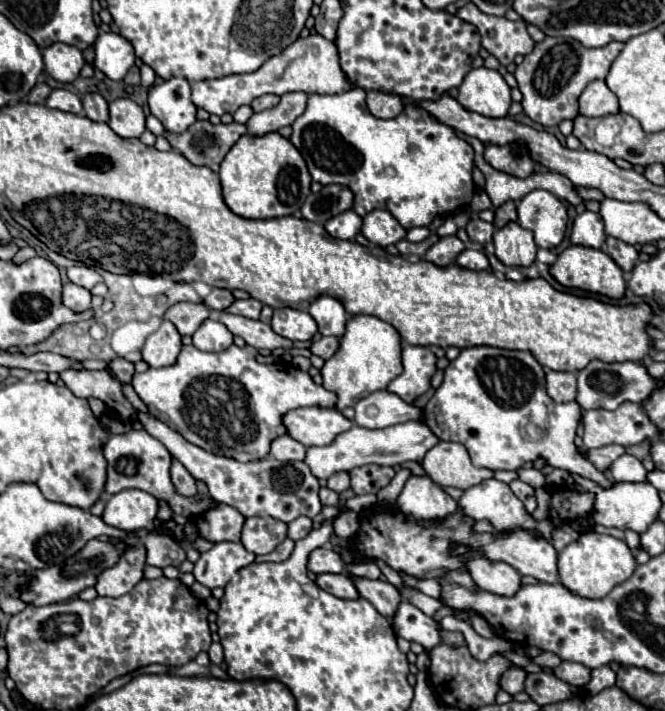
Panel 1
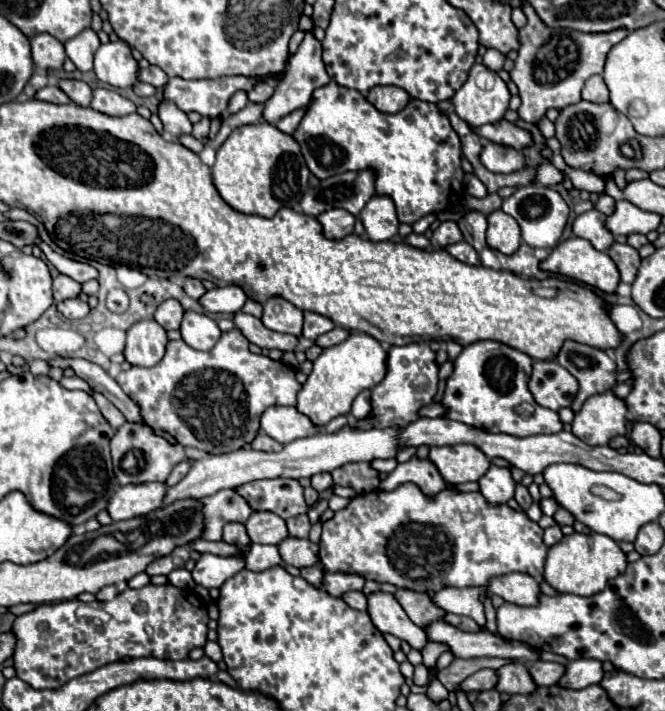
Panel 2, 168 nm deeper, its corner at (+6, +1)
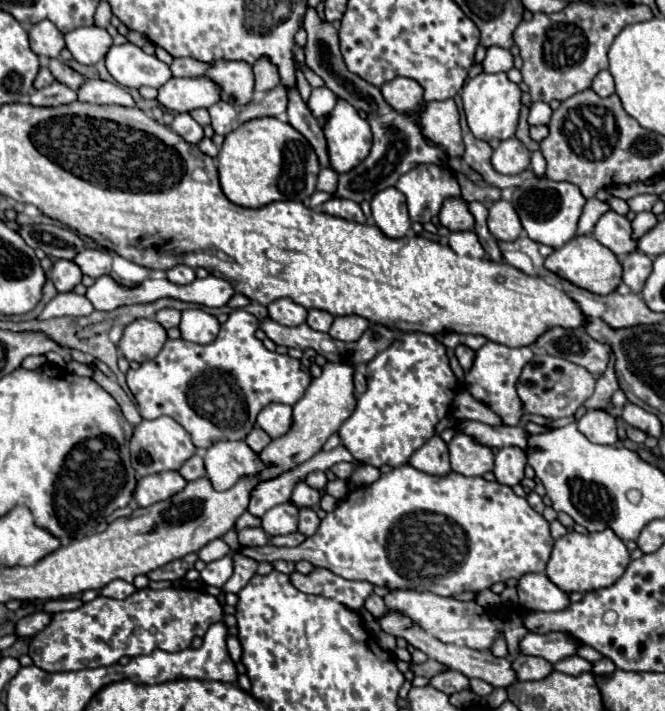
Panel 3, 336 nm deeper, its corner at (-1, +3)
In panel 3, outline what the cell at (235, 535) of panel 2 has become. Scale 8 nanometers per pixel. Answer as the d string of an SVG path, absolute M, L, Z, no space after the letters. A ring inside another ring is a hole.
M243 528L239 532L239 544L241 546L255 548L255 546L265 546L267 542L269 542L269 538L261 528Z

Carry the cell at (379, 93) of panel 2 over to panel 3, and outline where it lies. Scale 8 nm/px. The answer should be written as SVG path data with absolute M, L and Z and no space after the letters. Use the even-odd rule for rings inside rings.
M397 76L395 80L389 80L381 86L383 98L399 112L415 110L423 102L423 88L417 80Z

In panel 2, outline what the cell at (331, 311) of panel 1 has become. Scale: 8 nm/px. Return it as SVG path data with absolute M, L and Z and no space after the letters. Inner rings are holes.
M304 312L304 332L302 332L304 338L316 340L318 336L322 336L334 328L336 328L336 324L330 318L316 314L316 312Z

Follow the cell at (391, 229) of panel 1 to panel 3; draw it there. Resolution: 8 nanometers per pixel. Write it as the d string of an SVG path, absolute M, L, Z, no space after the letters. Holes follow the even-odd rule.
M385 188L377 192L371 200L371 212L375 224L389 238L401 238L411 230L407 202L403 192L399 192L397 188Z

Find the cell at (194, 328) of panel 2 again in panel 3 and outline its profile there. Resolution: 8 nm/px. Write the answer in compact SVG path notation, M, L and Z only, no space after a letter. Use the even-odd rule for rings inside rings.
M193 308L181 312L181 324L179 324L181 338L195 342L195 344L209 344L215 340L219 332L219 322L215 316Z

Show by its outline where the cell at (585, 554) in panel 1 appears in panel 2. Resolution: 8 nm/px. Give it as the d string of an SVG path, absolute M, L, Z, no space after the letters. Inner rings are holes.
M570 534L564 536L558 544L548 548L546 556L546 570L544 580L556 590L576 596L592 596L596 592L602 592L608 584L608 580L616 578L626 570L626 554L620 550L616 540L612 540L606 534Z

